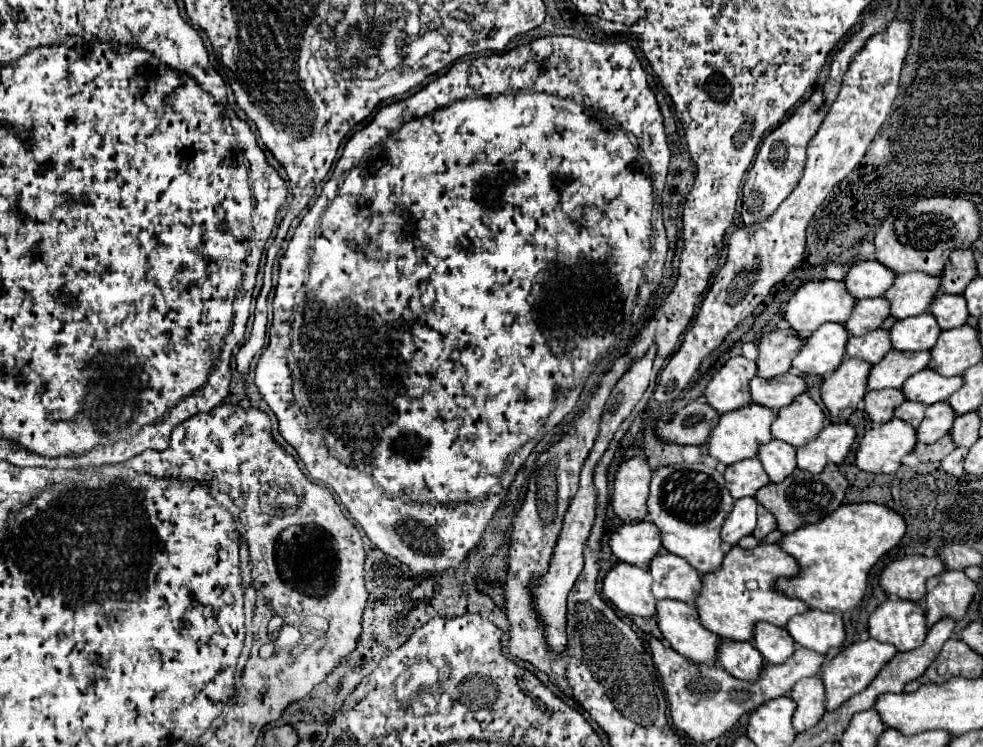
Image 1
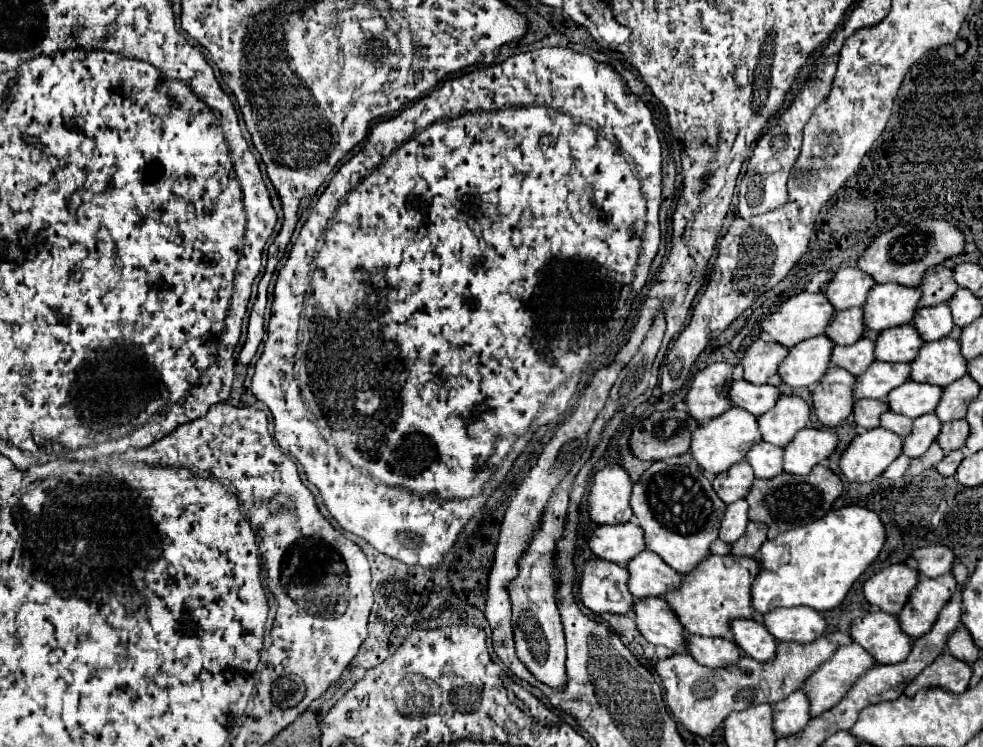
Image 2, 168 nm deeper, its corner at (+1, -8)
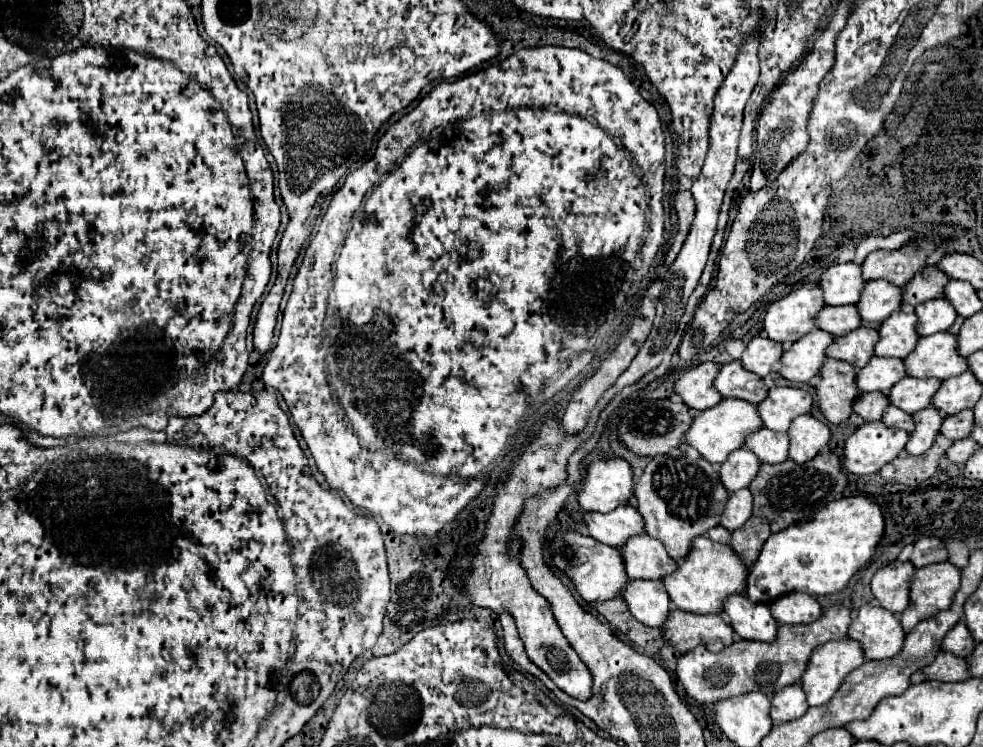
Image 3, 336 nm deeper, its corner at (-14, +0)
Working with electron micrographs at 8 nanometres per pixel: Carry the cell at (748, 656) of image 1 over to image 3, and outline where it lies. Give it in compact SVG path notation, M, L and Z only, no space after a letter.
M671 610L663 624L663 640L681 654L693 650L701 642L707 644L711 652L719 652L733 642L733 630L719 614Z

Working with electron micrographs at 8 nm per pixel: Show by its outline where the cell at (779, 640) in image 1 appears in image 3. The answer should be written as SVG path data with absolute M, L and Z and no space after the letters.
M745 594L727 596L723 612L729 616L729 624L737 636L759 642L775 640L777 622L773 620L767 604L755 604Z

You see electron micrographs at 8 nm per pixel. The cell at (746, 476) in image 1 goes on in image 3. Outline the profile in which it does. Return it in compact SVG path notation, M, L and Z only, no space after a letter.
M745 448L733 450L729 458L721 464L719 478L729 492L737 492L739 488L747 488L749 480L757 476L759 464L761 462L755 460L753 452L747 452Z

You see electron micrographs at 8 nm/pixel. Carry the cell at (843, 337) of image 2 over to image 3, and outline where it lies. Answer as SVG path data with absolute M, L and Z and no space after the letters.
M825 306L815 314L813 322L819 330L825 330L833 336L845 336L861 326L855 306Z

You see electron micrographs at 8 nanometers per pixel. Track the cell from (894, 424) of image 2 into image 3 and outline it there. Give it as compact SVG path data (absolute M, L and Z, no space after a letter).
M889 406L889 408L883 412L881 422L887 424L887 428L899 428L899 430L905 430L905 432L911 432L911 430L915 428L913 418L911 418L907 412L903 412L903 410L895 408L895 406Z

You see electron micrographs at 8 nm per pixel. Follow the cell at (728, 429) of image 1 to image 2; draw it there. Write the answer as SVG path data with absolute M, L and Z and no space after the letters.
M730 408L728 414L724 412L722 416L702 424L692 434L690 454L696 458L696 462L700 464L702 470L712 472L712 474L720 474L720 472L726 472L728 468L732 468L736 462L746 460L748 450L754 444L758 444L760 440L762 440L762 436L760 436L760 430L758 430L756 416L752 416L750 412L746 412L742 408Z

